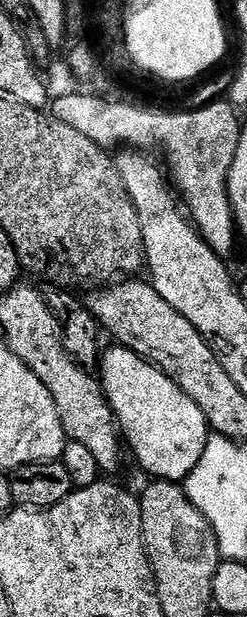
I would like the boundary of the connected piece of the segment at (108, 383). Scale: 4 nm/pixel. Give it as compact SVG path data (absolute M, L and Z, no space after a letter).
M109 345L104 348L99 364L99 382L105 391L110 409L113 410L113 418L124 438L127 447L133 450L137 463L149 475L157 479L165 479L170 484L177 485L184 481L199 465L199 457L203 457L203 449L207 449L207 441L211 434L209 422L203 417L203 409L167 377L153 363L149 363L143 357L139 357L131 349L120 345Z

